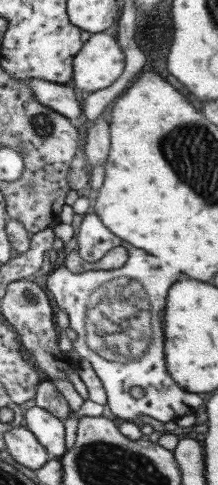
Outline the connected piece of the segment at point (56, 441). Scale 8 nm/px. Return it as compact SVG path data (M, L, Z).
M34 405L25 413L27 427L38 438L52 458L61 458L69 452L66 448L66 428L63 420L49 409Z

